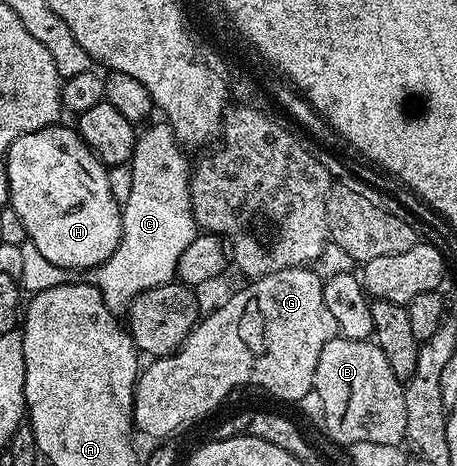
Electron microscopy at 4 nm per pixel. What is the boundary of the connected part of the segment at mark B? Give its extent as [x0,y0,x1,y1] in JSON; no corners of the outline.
[313,336,408,448]

